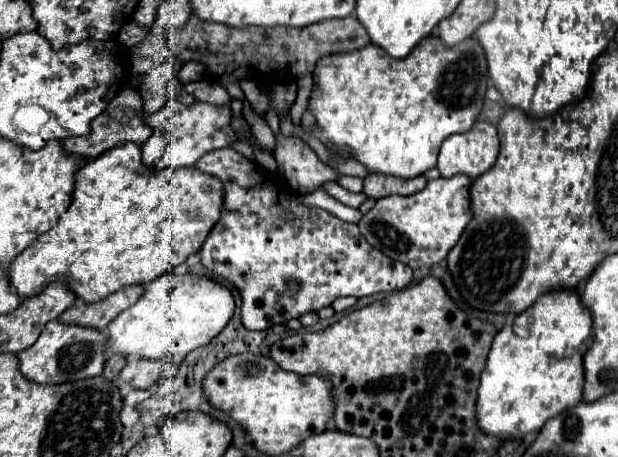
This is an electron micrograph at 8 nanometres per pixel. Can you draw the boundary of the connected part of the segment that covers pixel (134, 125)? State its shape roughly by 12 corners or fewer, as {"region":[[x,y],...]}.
{"region":[[123,89],[89,135],[61,141],[83,161],[123,143],[145,143],[141,97]]}

